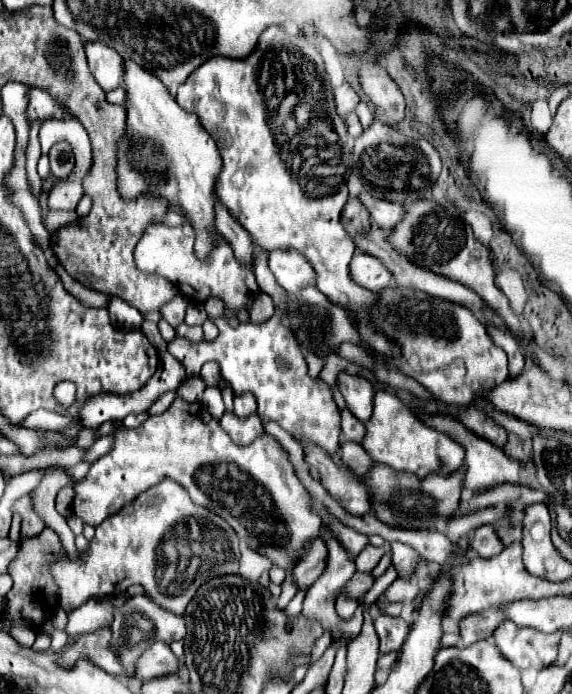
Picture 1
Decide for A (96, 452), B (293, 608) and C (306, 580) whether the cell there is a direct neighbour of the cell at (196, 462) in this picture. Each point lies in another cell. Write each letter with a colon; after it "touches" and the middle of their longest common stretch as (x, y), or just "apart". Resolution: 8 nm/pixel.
A: touches (106, 452)
B: touches (290, 600)
C: touches (293, 572)

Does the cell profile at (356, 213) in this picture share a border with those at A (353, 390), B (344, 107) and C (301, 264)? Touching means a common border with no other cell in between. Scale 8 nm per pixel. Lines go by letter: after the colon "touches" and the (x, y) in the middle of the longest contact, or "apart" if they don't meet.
A: apart
B: apart
C: apart

